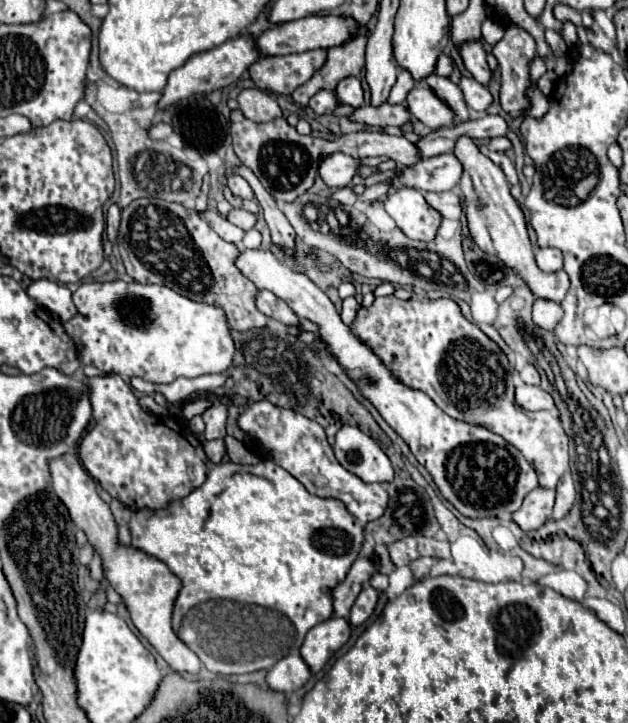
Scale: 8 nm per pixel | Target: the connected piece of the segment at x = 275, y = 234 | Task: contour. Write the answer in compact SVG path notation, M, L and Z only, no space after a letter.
M244 165L238 167L238 169L232 169L232 171L240 173L252 185L252 189L256 193L256 199L258 199L258 203L264 209L264 219L266 219L266 223L270 227L272 243L278 245L286 255L294 257L296 255L296 243L294 243L296 241L296 233L294 233L294 227L288 223L288 219L284 217L284 213L278 209L278 205L272 199L272 195L260 185L260 181L256 179L256 175L250 169L246 169Z

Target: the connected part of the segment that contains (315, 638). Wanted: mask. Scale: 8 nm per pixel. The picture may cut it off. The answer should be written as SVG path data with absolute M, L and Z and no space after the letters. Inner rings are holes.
M332 617L312 627L302 645L302 657L312 669L312 673L318 673L328 663L332 653L336 653L348 643L350 635L352 625L348 619L342 617Z

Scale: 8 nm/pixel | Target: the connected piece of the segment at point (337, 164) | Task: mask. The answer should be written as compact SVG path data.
M332 153L332 155L322 155L320 159L320 165L318 165L318 175L320 179L336 189L336 187L346 187L354 173L358 171L358 167L364 163L364 165L379 165L380 163L386 161L386 157L370 157L370 159L352 159L344 153Z

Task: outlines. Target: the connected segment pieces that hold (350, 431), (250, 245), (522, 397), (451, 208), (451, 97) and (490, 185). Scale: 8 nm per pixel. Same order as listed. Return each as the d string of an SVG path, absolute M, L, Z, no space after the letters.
M344 425L336 433L334 455L338 463L364 483L390 483L394 467L380 445L358 427Z
M256 229L246 231L244 239L242 239L242 247L246 247L246 249L258 249L260 247L260 233Z
M518 383L516 387L516 403L528 411L540 411L540 409L548 409L548 411L558 411L554 397L550 393L546 393L542 387L532 387L526 383Z
M454 191L444 193L424 193L426 201L442 213L444 219L458 219L462 215L462 201Z
M430 73L426 79L428 87L434 91L434 95L444 101L446 107L452 109L454 113L454 125L462 123L462 121L468 121L470 115L468 115L468 107L466 107L466 101L464 101L464 95L462 95L462 89L456 81L452 81L450 77L440 77L436 73Z
M466 135L458 137L456 147L454 147L454 155L458 157L458 161L464 167L462 179L460 179L460 191L462 191L464 205L466 205L468 229L470 229L470 235L476 241L476 245L484 253L496 255L504 261L504 265L516 269L536 297L548 297L548 299L560 303L570 287L570 279L568 279L566 271L544 273L536 267L532 243L526 233L524 213L518 207L518 203L514 201L514 197L510 195L510 185L506 183L502 169L498 165L494 165L488 157L484 157L478 151L476 143Z

